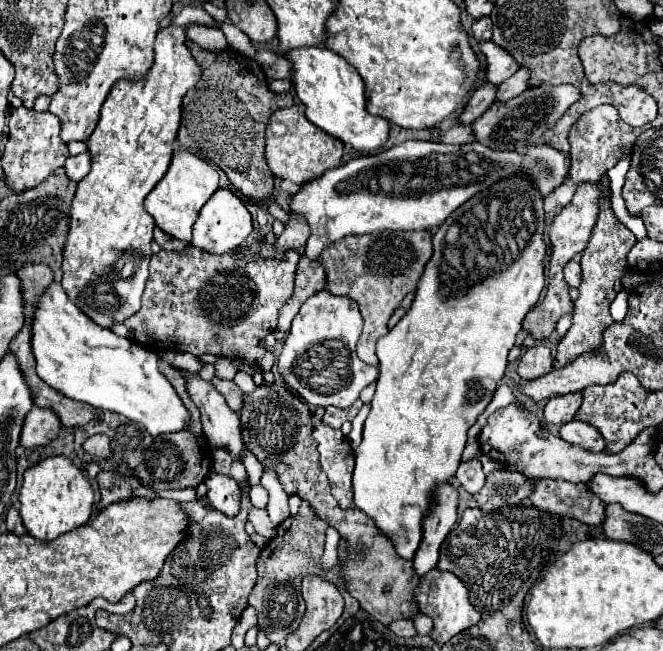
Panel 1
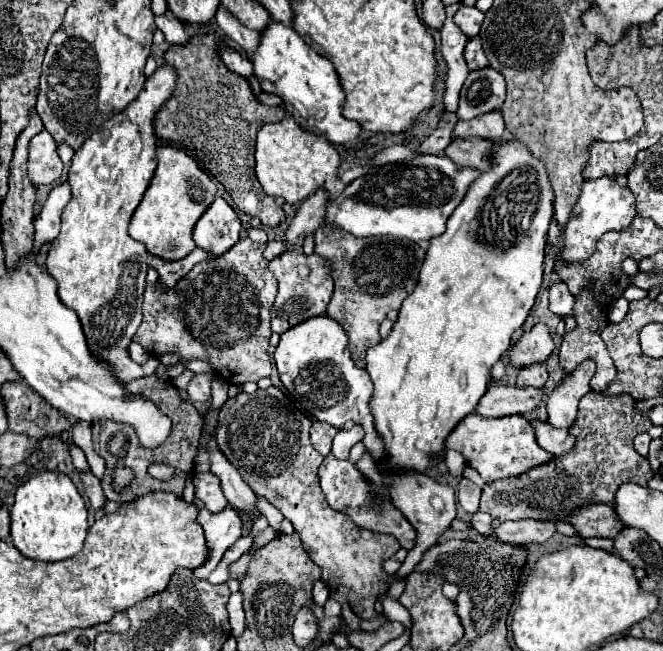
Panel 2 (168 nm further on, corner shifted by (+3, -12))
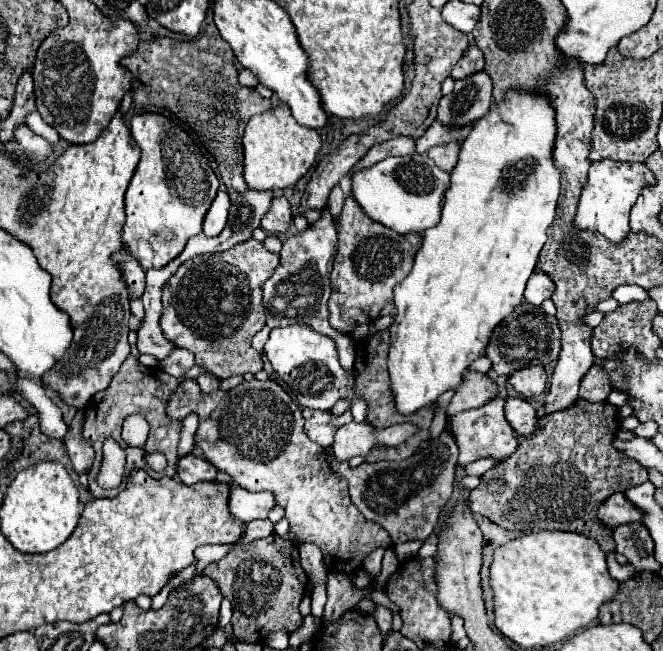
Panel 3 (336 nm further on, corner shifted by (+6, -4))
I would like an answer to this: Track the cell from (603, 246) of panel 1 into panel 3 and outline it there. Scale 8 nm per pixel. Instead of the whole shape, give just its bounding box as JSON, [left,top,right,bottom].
[578,358,613,402]

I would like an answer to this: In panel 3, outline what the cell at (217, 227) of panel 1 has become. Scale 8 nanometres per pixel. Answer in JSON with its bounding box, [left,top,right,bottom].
[203,190,229,236]

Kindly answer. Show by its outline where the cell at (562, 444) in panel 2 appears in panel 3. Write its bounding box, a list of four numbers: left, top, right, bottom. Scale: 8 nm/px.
[505,398,539,436]

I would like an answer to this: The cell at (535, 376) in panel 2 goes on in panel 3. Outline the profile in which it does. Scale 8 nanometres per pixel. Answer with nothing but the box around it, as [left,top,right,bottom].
[509,366,545,398]

